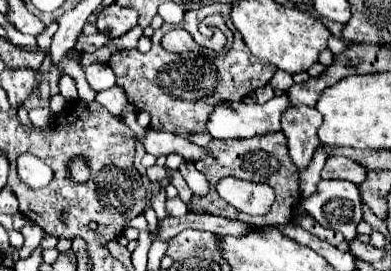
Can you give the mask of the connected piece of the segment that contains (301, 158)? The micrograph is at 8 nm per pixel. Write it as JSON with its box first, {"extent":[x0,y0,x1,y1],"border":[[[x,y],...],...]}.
{"extent":[281,105,323,171],"border":[[[289,105],[281,115],[281,125],[283,125],[283,133],[287,137],[289,155],[299,171],[303,171],[309,165],[309,161],[319,145],[317,129],[319,129],[321,121],[323,121],[321,113],[315,107]]]}

